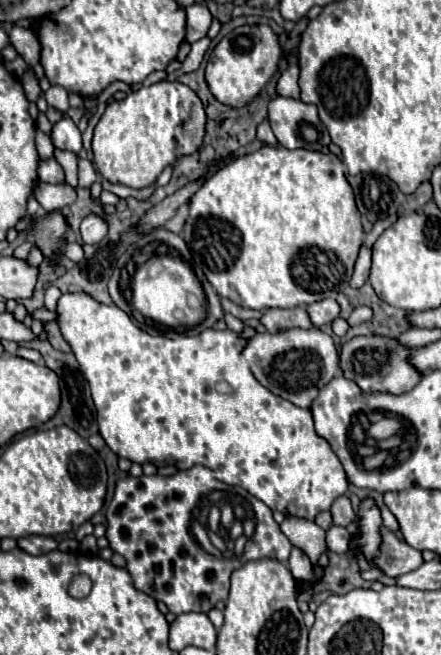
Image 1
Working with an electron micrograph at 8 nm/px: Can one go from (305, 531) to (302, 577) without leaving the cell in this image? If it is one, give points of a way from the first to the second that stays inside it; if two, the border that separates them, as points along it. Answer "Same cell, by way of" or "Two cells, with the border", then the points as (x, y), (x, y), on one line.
Two cells, with the border (292, 546), (304, 550), (304, 552), (309, 556), (309, 559), (312, 561), (312, 564), (315, 565)

